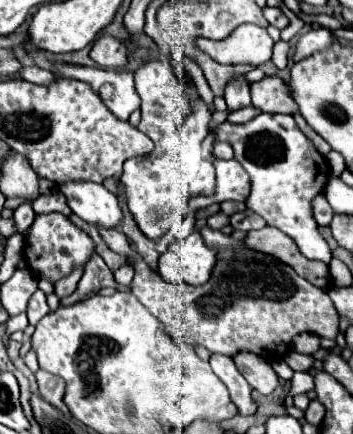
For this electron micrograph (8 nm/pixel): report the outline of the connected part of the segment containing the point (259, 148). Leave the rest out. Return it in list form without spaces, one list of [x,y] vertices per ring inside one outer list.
[[[259,114],[245,124],[223,122],[215,128],[217,140],[225,140],[235,150],[235,160],[247,170],[251,178],[251,192],[247,208],[257,212],[267,226],[279,228],[295,240],[299,252],[309,260],[331,264],[331,250],[313,220],[311,202],[315,194],[327,184],[329,166],[317,148],[297,128],[289,114]]]

